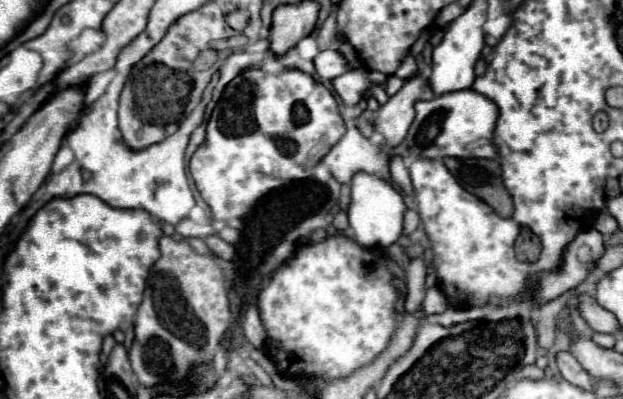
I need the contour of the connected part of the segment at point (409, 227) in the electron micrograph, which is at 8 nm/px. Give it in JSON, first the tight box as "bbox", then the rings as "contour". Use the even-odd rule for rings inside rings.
{"bbox":[404,210,420,234],"contour":[[[408,210],[406,218],[404,218],[404,234],[412,234],[420,224],[420,216],[416,210]]]}

